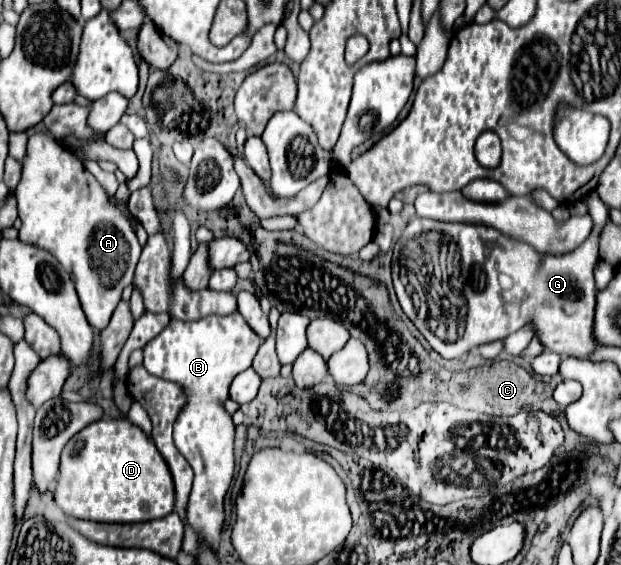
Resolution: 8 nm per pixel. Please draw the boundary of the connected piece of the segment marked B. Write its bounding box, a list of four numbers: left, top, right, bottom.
[143,312,263,548]

